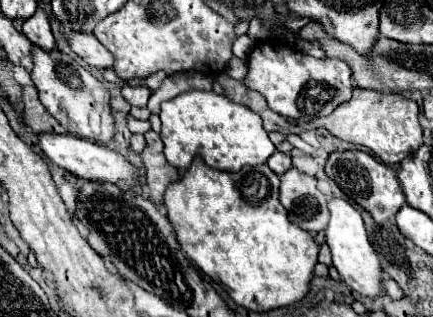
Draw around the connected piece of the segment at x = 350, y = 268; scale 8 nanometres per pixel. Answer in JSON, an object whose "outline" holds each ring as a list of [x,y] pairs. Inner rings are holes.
{"outline":[[[331,198],[329,210],[331,210],[331,218],[325,228],[325,240],[333,254],[333,266],[337,268],[341,280],[351,290],[355,290],[367,298],[379,298],[385,292],[383,270],[379,266],[381,264],[379,256],[375,254],[375,248],[369,242],[369,236],[363,226],[363,218],[361,218],[359,210],[355,210],[347,200],[341,200],[341,198]]]}

